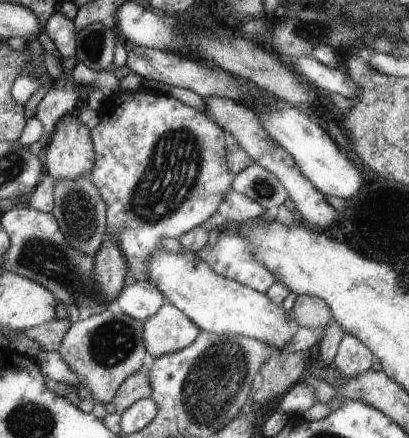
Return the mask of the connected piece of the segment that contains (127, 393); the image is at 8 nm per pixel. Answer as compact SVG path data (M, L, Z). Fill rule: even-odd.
M138 371L128 378L121 388L117 390L117 396L113 398L116 405L116 413L121 415L130 406L146 397L151 397L153 393L152 379L148 372Z

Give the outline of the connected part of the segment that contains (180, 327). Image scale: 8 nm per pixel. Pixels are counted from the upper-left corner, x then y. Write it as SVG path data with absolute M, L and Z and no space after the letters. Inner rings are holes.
M170 302L145 321L145 343L149 353L156 358L190 346L202 331L197 323Z

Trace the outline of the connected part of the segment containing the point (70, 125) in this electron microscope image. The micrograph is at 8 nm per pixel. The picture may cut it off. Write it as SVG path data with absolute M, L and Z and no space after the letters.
M66 113L55 124L54 130L51 132L49 145L46 146L44 156L44 166L48 173L56 178L56 180L68 180L90 174L95 165L95 150L92 150L92 141L90 140L90 129L80 122L77 116Z

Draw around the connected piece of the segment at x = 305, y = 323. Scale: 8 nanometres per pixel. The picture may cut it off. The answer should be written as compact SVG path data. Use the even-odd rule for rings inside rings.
M297 295L292 312L300 327L321 331L333 321L326 301L318 297Z

